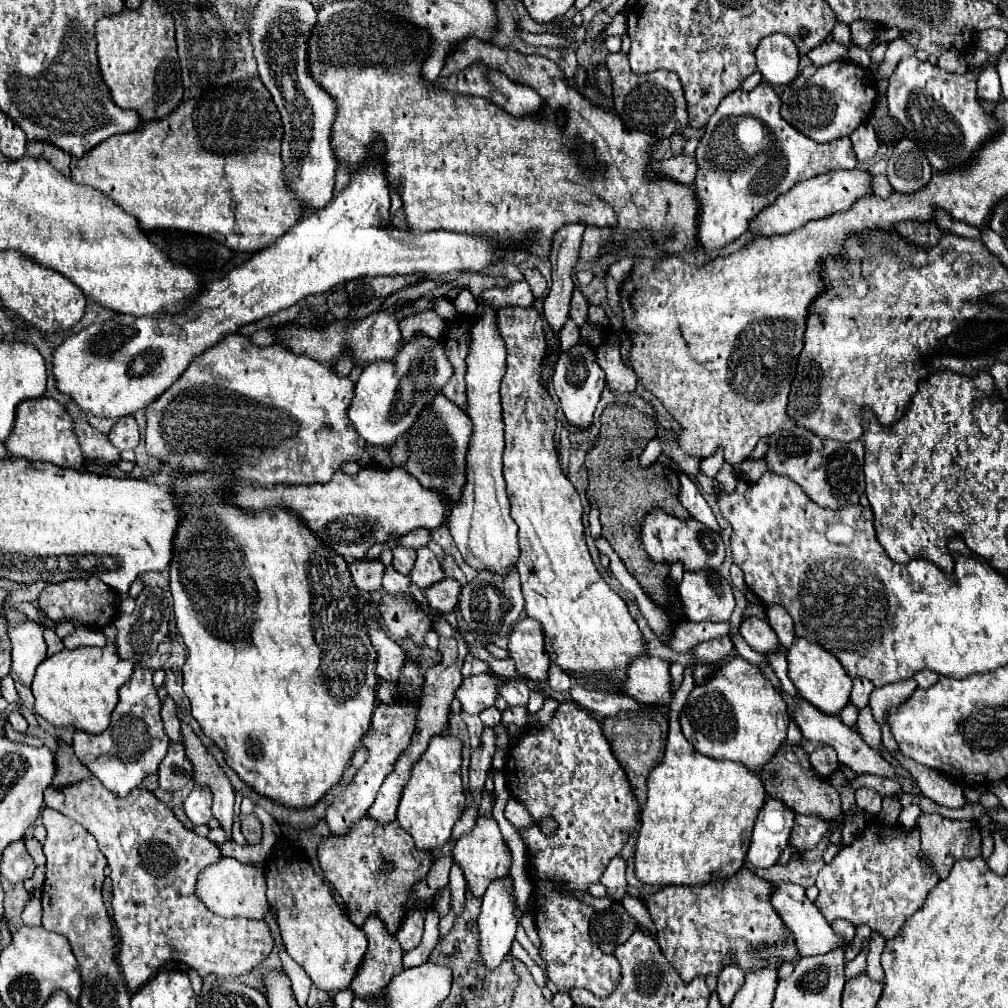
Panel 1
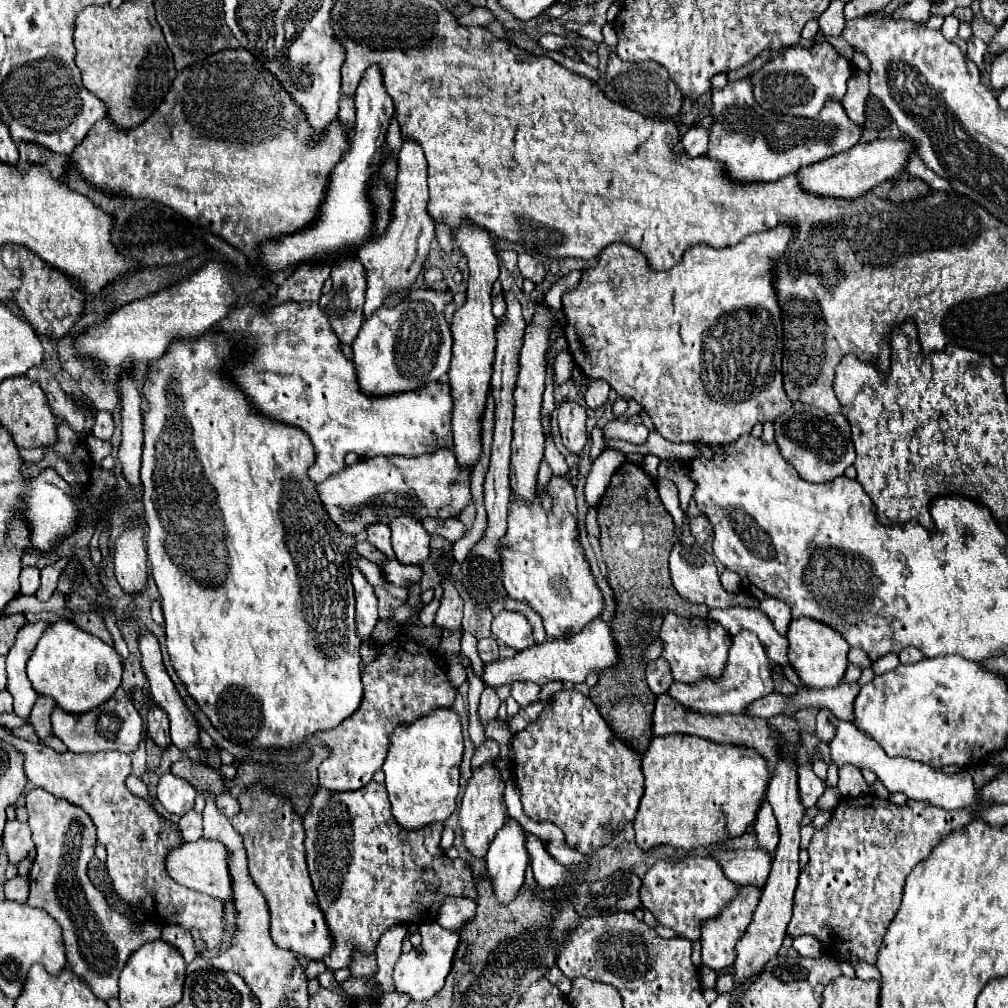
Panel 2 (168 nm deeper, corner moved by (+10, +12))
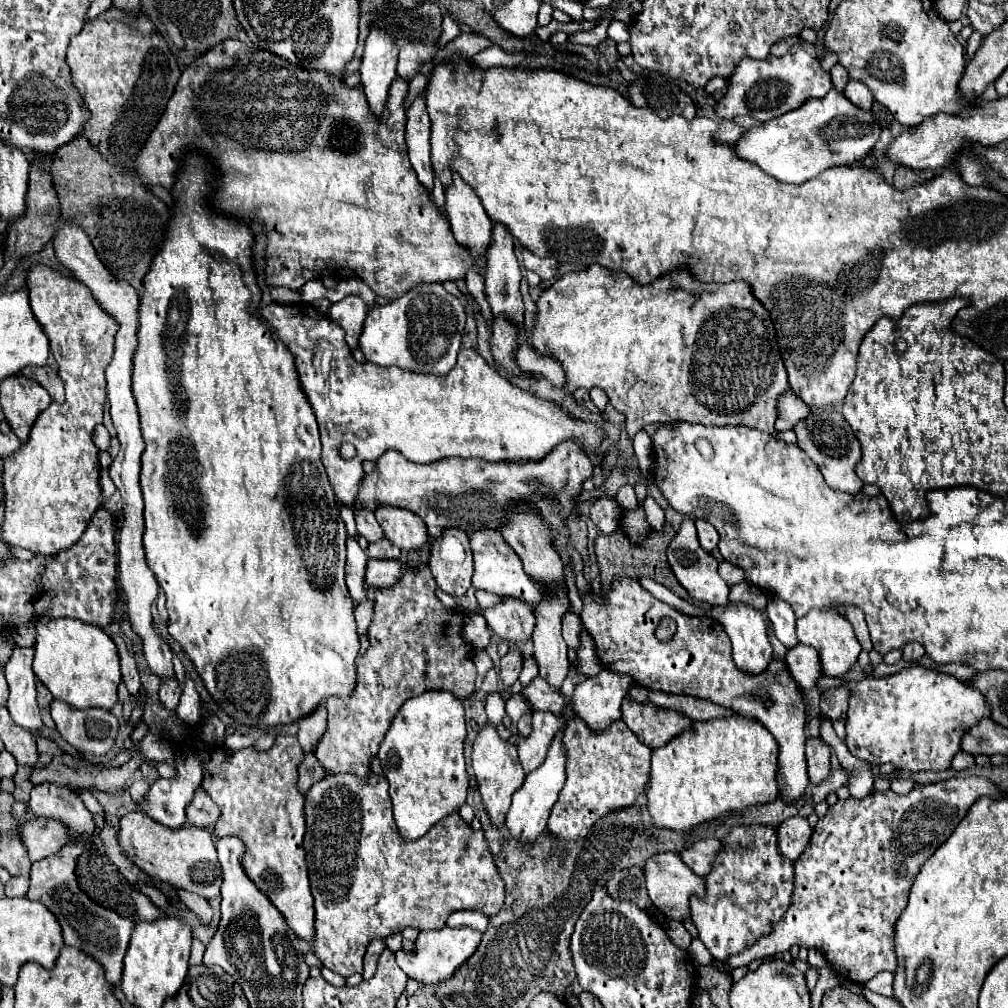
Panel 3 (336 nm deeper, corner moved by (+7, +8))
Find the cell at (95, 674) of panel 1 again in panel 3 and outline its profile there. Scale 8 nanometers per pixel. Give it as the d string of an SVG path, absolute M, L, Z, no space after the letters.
M50 619L38 623L34 673L48 687L54 699L64 701L76 709L112 709L116 703L116 687L122 679L118 651L114 641L96 625L76 619Z

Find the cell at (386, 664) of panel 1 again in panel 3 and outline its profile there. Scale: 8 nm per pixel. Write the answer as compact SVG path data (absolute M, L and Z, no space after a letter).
M348 537L346 541L348 561L346 561L346 585L350 591L350 597L356 603L362 603L368 599L366 593L366 581L364 581L364 565L368 565L366 551L360 549L356 537Z

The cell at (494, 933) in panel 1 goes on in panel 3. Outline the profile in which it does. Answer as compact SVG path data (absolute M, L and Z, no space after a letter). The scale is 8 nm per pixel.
M558 735L546 755L546 761L532 773L526 775L524 785L514 793L512 805L506 813L506 827L510 831L510 841L516 841L520 847L530 847L536 837L540 837L546 829L546 821L550 815L552 805L558 799L560 789L564 787L566 775L564 775L564 749L562 749L562 735Z

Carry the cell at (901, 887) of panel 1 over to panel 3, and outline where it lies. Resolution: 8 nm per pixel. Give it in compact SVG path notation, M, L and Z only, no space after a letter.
M952 777L948 781L932 785L916 783L908 795L896 795L894 791L886 791L870 793L864 799L848 797L846 801L838 801L816 823L806 851L794 863L792 905L784 913L784 917L774 925L768 937L762 937L760 941L756 941L756 945L744 949L744 953L730 957L726 963L730 967L744 967L754 959L782 955L792 945L798 945L822 951L832 969L836 969L850 981L866 983L880 971L894 973L894 925L902 909L906 907L908 891L914 883L914 877L918 875L922 863L952 835L952 831L980 797L1004 799L1004 791L986 777Z

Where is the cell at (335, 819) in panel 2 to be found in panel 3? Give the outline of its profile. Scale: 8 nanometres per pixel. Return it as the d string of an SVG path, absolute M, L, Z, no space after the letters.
M370 773L370 779L360 783L354 775L328 775L308 791L304 813L304 849L316 909L312 951L320 957L324 967L342 977L362 973L362 959L372 939L386 939L406 927L420 931L442 929L446 917L460 909L476 909L492 917L504 903L504 883L494 867L494 857L488 851L482 831L472 831L458 813L452 813L452 833L446 819L442 819L418 841L404 841L392 817L392 801L384 777Z

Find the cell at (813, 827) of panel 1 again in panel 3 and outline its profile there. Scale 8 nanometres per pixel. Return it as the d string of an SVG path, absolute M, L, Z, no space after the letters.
M818 739L806 741L806 761L808 761L808 775L814 785L822 783L830 775L830 749L828 745Z

